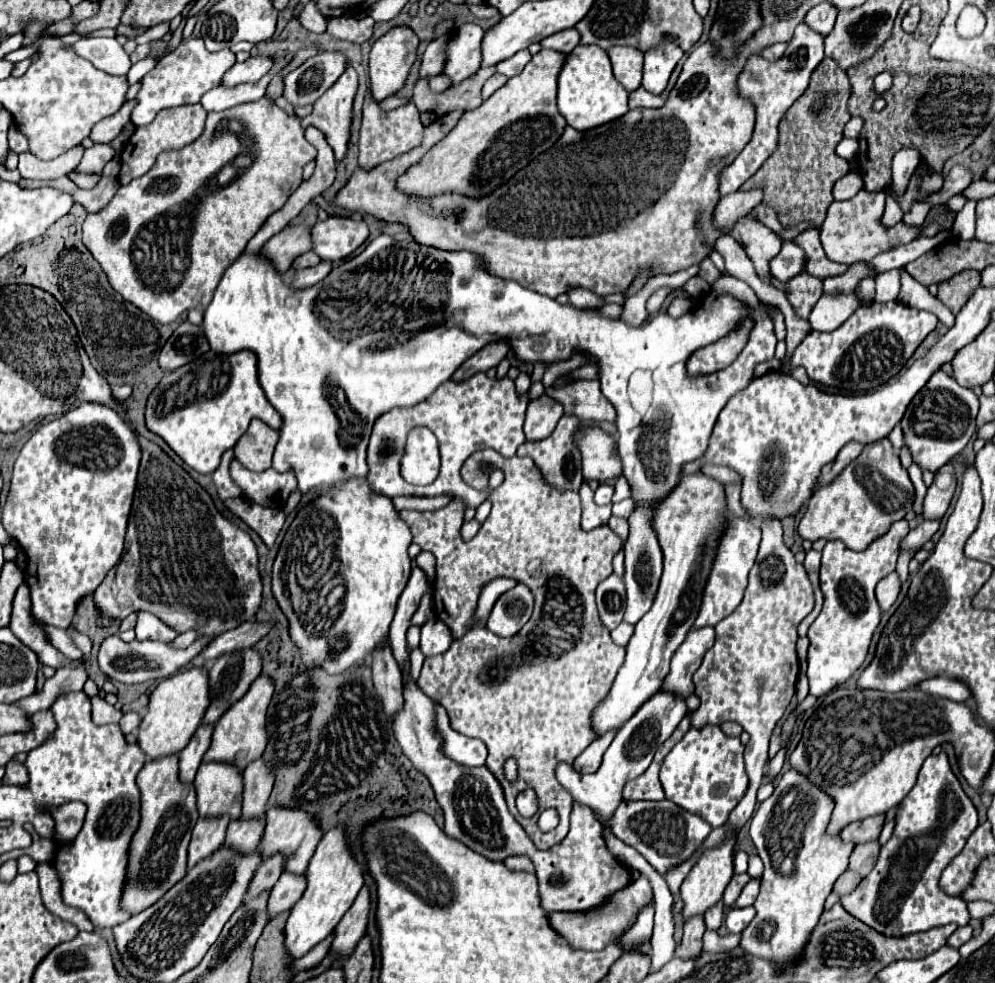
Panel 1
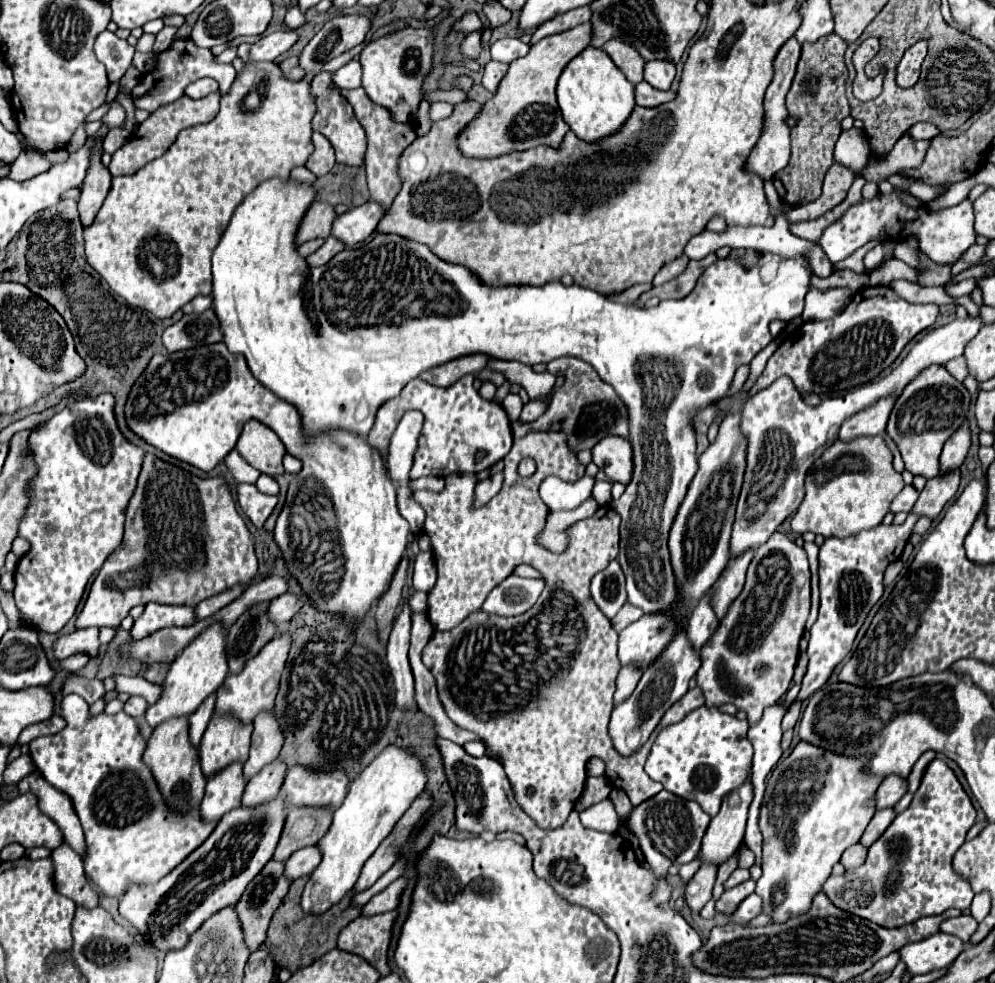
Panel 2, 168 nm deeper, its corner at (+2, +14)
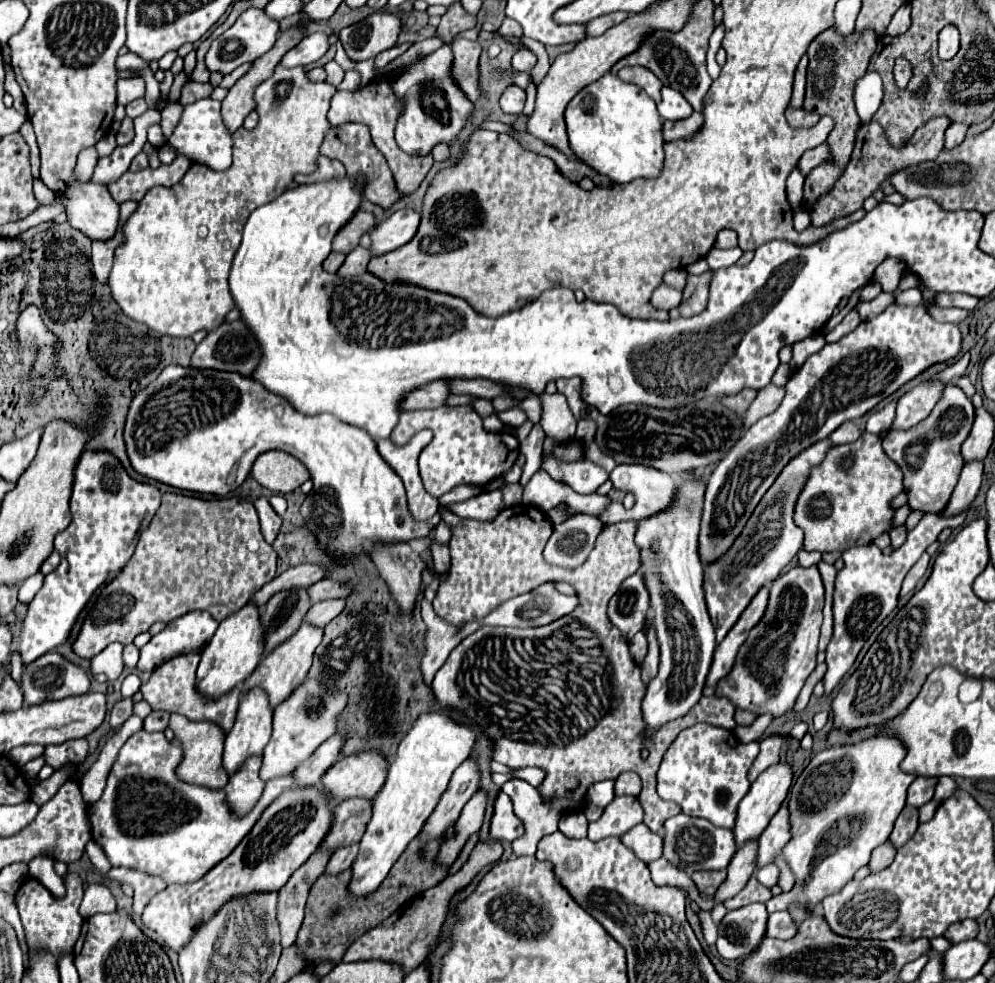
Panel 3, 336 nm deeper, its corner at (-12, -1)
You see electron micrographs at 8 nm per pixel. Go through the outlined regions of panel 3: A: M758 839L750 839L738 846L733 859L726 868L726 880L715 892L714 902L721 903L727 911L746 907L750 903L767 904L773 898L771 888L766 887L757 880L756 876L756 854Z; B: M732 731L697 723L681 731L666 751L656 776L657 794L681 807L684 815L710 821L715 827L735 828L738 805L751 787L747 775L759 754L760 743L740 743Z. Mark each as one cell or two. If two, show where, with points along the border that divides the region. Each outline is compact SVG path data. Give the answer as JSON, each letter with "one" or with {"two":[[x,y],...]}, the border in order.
{"A":{"two":[[755,874],[734,895],[726,898],[721,903]]},"B":"one"}

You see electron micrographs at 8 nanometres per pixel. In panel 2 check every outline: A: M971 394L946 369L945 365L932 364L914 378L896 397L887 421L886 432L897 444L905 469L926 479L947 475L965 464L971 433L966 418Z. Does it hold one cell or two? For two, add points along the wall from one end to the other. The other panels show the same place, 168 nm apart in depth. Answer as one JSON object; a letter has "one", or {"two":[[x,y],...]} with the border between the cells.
{"A":{"two":[[966,422],[942,445],[939,455],[939,474]]}}

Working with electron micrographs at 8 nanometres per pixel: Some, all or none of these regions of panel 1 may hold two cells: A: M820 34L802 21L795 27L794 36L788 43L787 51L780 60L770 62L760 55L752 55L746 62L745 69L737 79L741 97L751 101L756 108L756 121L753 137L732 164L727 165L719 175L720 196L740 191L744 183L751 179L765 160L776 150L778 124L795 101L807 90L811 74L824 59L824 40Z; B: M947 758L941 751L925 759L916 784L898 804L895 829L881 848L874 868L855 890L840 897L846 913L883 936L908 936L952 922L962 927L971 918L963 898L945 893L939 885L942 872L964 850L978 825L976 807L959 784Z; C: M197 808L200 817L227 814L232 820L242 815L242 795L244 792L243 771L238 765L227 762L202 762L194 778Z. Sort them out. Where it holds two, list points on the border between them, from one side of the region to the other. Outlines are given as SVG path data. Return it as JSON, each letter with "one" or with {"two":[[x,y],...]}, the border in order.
{"A":"one","B":"one","C":"one"}

